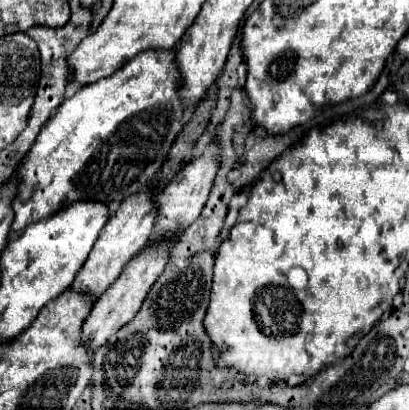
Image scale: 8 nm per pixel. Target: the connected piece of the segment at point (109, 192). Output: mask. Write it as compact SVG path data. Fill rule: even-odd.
M170 48L170 50L140 52L136 58L132 58L128 64L124 64L124 68L120 68L112 76L108 76L104 80L98 80L96 84L86 84L72 98L66 98L62 102L62 106L58 108L58 112L40 130L40 136L36 138L36 142L28 150L22 166L18 168L18 172L20 172L20 186L18 186L18 196L12 202L12 208L14 208L14 214L16 214L14 216L14 224L12 224L12 234L20 234L28 224L32 224L36 220L42 220L42 218L48 218L56 210L60 210L60 208L76 202L76 200L98 200L98 202L108 204L112 210L116 210L124 198L128 198L134 192L140 192L144 188L144 184L148 184L160 172L162 164L168 160L168 152L170 152L176 136L180 134L180 130L184 126L184 110L186 108L184 108L184 102L182 102L182 96L180 96L178 88L182 88L182 76L180 76L180 70L176 68L176 50Z

